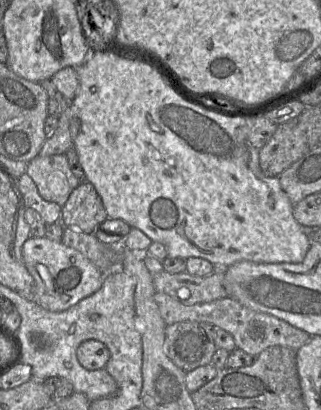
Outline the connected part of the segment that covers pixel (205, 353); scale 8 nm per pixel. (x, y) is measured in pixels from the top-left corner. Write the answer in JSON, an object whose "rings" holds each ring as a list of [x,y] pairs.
{"rings":[[[192,321],[167,325],[166,354],[185,373],[210,364],[217,349],[215,328],[210,323]]]}

